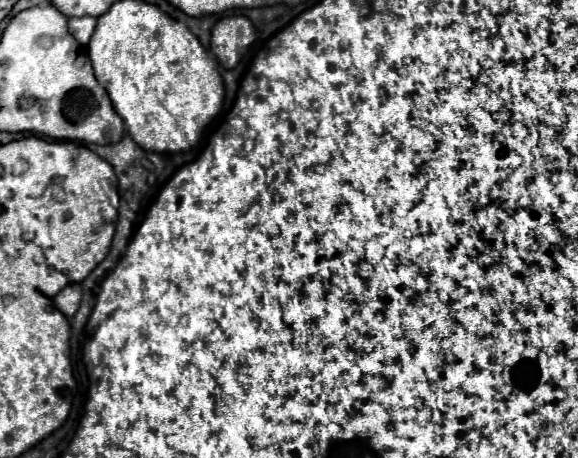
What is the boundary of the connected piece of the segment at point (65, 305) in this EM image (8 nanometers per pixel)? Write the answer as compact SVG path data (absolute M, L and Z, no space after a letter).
M70 284L64 290L60 290L52 300L54 306L58 306L58 310L62 310L62 314L66 314L66 318L70 320L80 306L80 298L82 298L80 284Z

